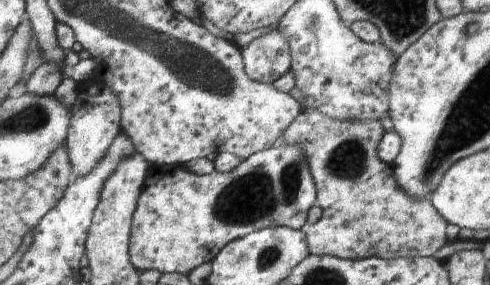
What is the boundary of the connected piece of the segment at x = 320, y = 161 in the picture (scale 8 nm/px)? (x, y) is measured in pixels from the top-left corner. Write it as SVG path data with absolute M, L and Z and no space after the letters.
M303 109L292 122L278 143L301 146L305 158L317 178L316 203L323 211L321 218L306 227L308 250L317 256L333 256L342 259L361 260L369 257L393 260L393 258L432 257L439 248L449 242L448 221L432 206L428 198L413 200L401 190L396 181L395 169L380 158L377 142L383 135L381 121L341 122L321 114L321 111Z

